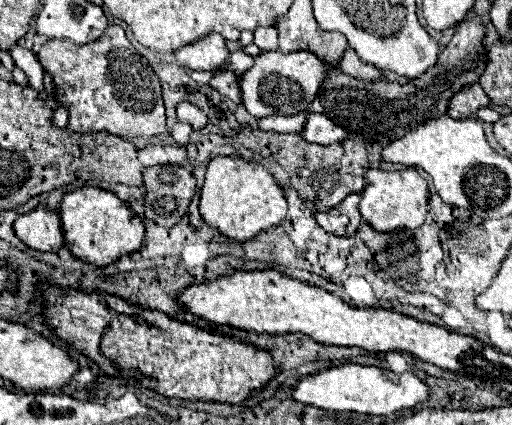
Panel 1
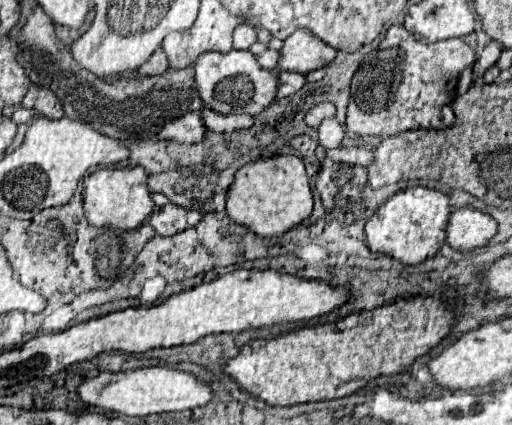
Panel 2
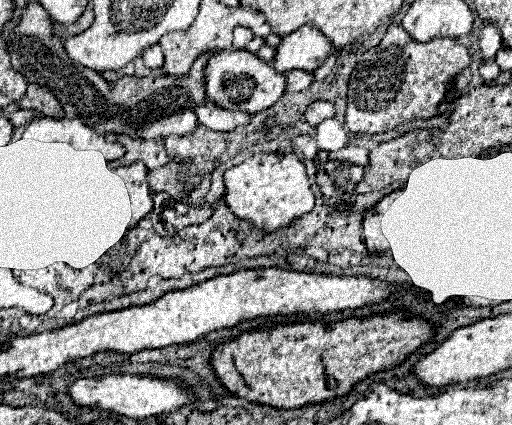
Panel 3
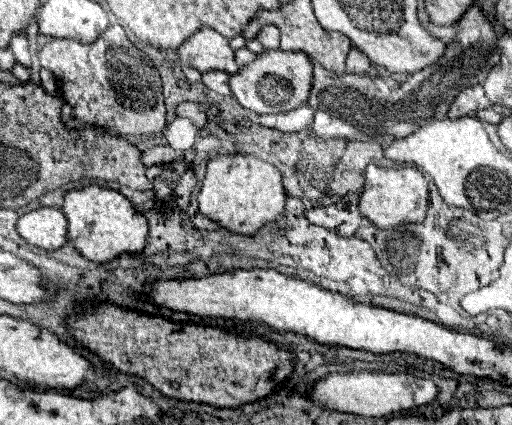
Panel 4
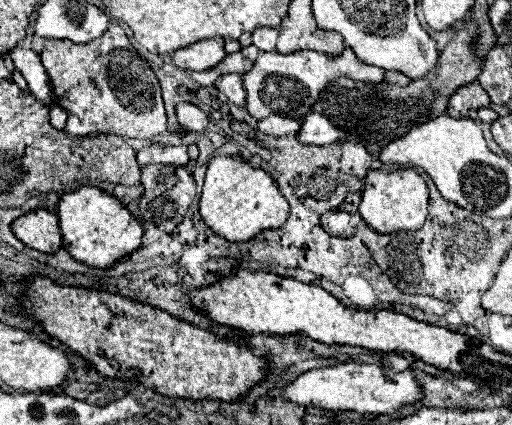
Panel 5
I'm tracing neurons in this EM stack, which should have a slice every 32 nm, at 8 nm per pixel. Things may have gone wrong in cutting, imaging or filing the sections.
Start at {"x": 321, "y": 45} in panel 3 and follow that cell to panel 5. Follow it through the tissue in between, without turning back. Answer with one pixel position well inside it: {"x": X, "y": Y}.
{"x": 203, "y": 56}

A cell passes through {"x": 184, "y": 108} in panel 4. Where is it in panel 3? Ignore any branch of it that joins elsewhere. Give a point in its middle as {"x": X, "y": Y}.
{"x": 318, "y": 110}

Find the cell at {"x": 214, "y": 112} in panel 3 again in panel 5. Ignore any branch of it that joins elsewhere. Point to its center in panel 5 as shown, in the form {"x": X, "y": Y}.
{"x": 278, "y": 125}

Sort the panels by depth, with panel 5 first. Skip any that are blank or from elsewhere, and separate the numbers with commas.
5, 1, 2, 4, 3

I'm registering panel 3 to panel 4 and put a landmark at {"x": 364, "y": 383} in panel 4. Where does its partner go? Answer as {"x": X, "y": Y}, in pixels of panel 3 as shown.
{"x": 147, "y": 383}

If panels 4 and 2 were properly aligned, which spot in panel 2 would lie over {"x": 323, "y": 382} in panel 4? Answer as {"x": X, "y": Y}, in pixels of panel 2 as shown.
{"x": 188, "y": 382}

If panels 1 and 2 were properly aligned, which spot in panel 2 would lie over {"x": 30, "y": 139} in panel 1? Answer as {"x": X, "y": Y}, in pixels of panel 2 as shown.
{"x": 481, "y": 139}

